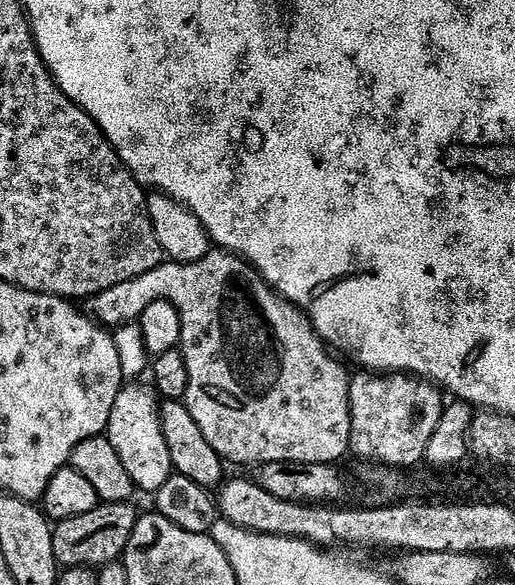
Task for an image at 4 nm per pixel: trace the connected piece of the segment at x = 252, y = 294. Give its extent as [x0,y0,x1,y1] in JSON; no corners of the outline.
[86,250,351,466]

